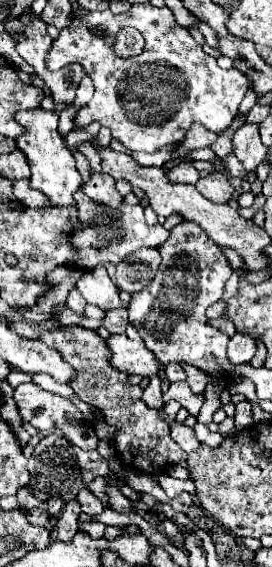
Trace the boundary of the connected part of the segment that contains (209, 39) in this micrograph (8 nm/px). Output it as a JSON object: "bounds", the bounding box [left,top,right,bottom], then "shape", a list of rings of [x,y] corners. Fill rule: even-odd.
{"bounds":[198,21,218,49],"shape":[[[200,21],[200,23],[198,23],[198,29],[200,29],[200,31],[202,31],[202,35],[206,37],[206,43],[208,43],[210,47],[218,49],[218,35],[216,35],[216,31],[214,31],[208,23],[204,23],[204,21]]]}

